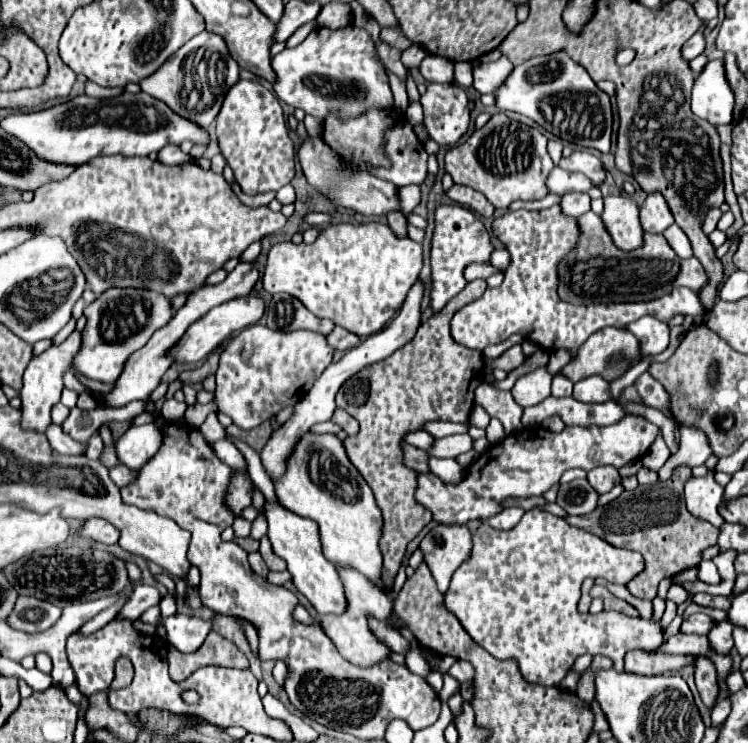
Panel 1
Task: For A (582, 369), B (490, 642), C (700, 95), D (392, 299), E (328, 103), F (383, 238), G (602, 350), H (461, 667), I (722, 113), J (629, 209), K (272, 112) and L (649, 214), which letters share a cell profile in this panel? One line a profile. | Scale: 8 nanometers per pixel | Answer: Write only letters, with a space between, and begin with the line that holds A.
A G
B
C I
D F
E
H
J
K
L

